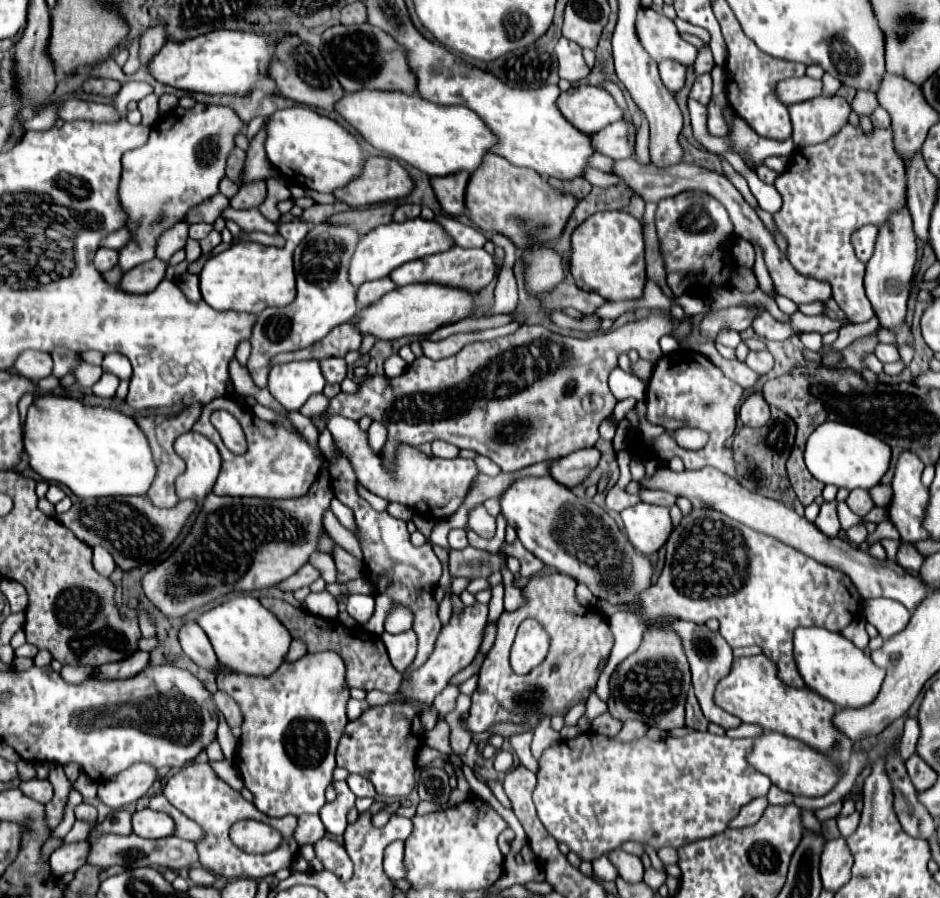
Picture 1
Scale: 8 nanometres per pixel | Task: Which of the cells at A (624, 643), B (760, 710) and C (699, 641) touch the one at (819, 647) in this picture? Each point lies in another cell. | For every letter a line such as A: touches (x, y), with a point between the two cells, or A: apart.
A: touches (792, 646)
B: touches (821, 696)
C: apart

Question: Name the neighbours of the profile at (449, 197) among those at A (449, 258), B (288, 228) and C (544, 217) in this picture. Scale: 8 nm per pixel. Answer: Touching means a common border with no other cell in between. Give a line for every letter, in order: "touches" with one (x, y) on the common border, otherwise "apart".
A: apart
B: apart
C: touches (464, 194)

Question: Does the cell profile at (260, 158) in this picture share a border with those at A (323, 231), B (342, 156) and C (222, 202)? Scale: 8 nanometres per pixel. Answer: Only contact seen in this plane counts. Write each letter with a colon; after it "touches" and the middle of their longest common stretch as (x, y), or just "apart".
A: apart
B: touches (266, 152)
C: apart

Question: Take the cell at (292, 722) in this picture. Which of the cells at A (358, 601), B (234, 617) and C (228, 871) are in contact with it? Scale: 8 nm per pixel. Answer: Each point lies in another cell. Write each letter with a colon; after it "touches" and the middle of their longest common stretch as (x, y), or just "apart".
A: apart
B: touches (257, 675)
C: touches (272, 816)

